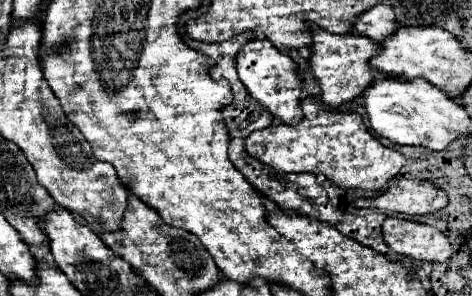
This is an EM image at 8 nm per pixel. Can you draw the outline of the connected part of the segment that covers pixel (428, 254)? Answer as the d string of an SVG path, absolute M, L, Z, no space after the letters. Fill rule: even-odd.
M388 217L382 225L382 235L392 251L418 261L446 261L452 255L446 235L430 225Z

